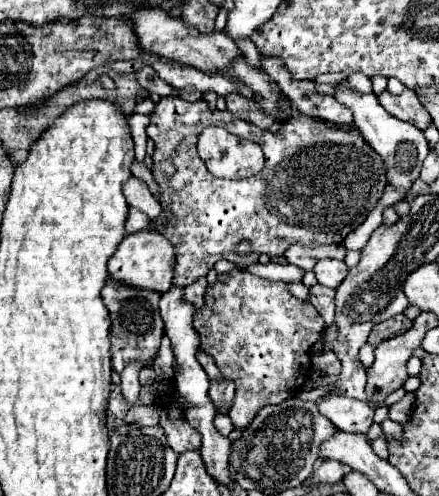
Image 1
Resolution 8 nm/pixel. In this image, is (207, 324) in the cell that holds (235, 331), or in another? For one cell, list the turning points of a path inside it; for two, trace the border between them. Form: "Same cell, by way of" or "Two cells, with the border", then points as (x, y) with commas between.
Same cell, by way of (220, 326)

